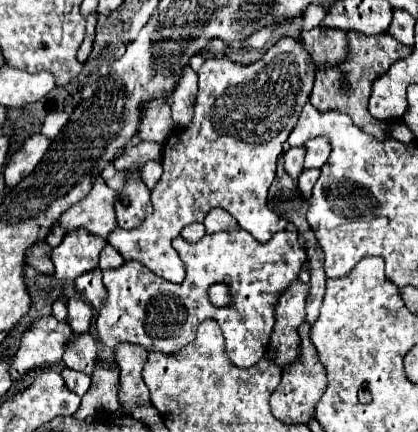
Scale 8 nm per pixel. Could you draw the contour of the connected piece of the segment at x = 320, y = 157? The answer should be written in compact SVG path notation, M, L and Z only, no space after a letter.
M311 138L305 142L305 148L307 148L305 168L321 168L331 154L329 138Z

